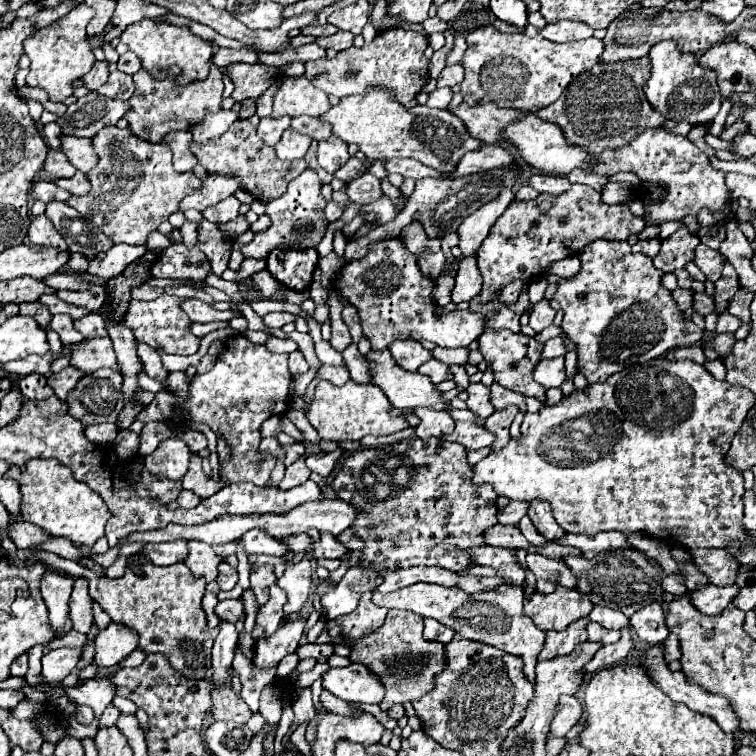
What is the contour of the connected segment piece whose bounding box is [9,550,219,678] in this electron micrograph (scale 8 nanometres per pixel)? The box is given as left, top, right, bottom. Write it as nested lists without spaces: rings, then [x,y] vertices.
[[[19,550],[15,556],[9,558],[17,566],[25,566],[27,562],[43,562],[69,576],[71,572],[77,572],[77,576],[87,578],[93,600],[101,604],[101,608],[113,618],[113,622],[127,624],[129,628],[137,630],[139,648],[143,652],[165,654],[171,666],[187,678],[203,678],[207,668],[211,666],[211,648],[219,630],[207,626],[207,616],[201,606],[205,594],[205,580],[191,576],[189,568],[183,562],[171,566],[155,566],[153,562],[143,560],[139,574],[135,574],[135,570],[127,566],[121,578],[111,580],[81,566],[79,562],[65,560],[47,552],[33,554],[29,550]]]

